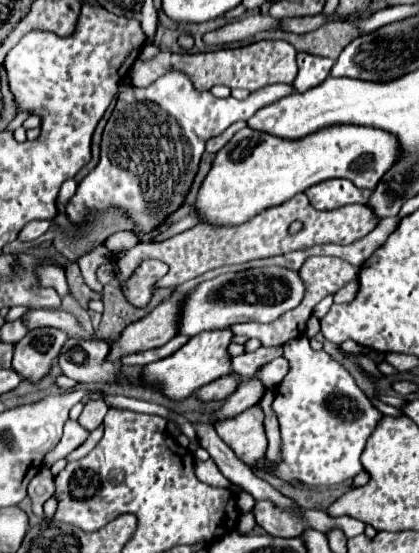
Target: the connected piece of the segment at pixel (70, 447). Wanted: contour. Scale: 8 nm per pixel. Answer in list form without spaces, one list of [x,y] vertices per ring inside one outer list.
[[[69,420],[67,424],[65,424],[65,430],[63,430],[63,438],[59,440],[59,444],[57,444],[57,448],[53,448],[47,456],[45,456],[45,460],[43,460],[43,464],[47,466],[47,468],[51,468],[57,460],[61,460],[61,458],[65,458],[69,452],[73,452],[79,444],[83,444],[83,440],[87,438],[87,430],[83,430],[77,422],[73,422],[73,420]]]

